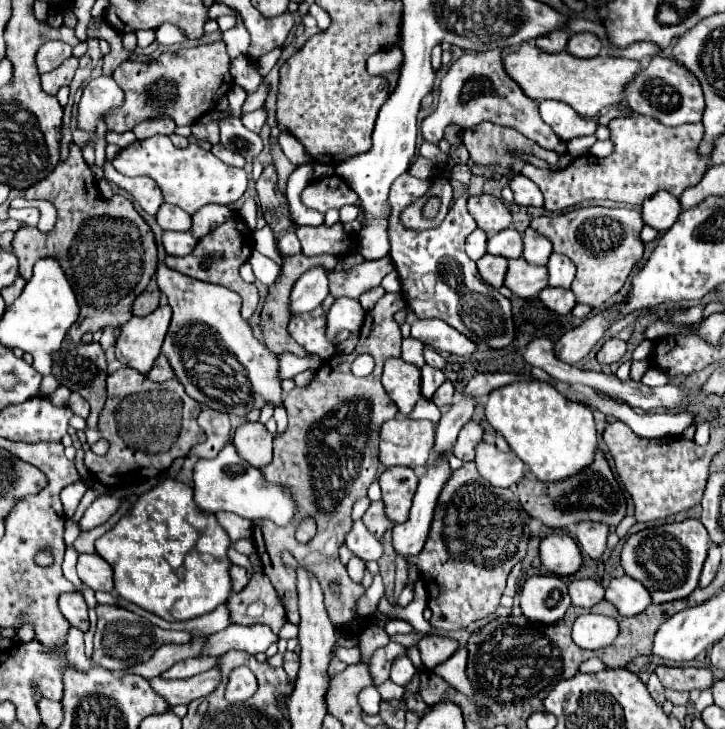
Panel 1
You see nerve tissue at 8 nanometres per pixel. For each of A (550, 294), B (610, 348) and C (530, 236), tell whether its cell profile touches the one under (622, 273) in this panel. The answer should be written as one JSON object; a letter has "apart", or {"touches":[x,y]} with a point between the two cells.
{"A":{"touches":[573,294]},"B":"apart","C":{"touches":[543,236]}}

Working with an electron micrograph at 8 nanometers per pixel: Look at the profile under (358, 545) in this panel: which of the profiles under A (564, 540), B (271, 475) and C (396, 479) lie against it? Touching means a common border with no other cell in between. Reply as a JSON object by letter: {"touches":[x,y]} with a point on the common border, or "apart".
{"A":"apart","B":{"touches":[347,531]},"C":"apart"}

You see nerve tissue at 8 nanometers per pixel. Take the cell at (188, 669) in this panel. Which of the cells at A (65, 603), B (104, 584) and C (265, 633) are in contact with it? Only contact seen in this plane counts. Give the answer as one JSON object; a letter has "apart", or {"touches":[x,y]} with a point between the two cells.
{"A":"apart","B":"apart","C":{"touches":[208,656]}}

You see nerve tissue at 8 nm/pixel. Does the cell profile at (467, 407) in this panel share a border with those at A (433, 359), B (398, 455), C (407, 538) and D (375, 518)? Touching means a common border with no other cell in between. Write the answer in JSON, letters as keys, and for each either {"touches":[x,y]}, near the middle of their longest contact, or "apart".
{"A":"apart","B":{"touches":[433,443]},"C":{"touches":[439,457]},"D":"apart"}

